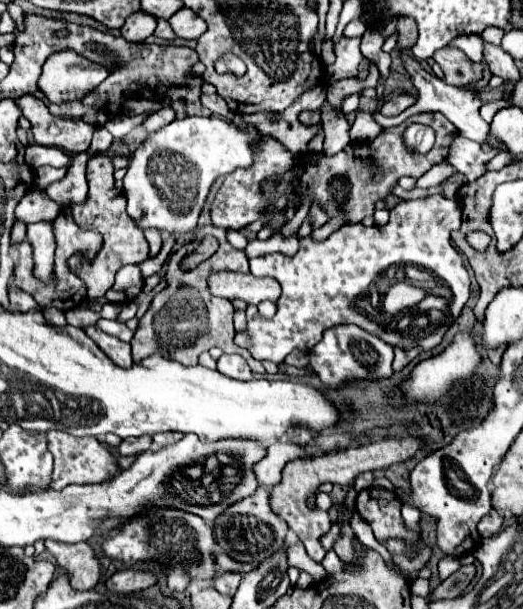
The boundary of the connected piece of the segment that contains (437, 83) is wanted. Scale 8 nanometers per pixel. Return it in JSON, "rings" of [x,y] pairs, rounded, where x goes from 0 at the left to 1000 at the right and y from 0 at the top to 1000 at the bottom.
{"rings":[[[767,89],[767,95],[771,95],[774,108],[778,108],[778,118],[782,118],[782,125],[786,125],[786,135],[790,135],[790,138],[797,141],[797,148],[801,148],[801,161],[797,161],[793,174],[786,174],[782,181],[774,181],[774,184],[767,187],[771,197],[782,194],[782,190],[790,190],[790,187],[801,187],[801,184],[839,184],[839,187],[847,187],[859,200],[870,204],[870,210],[874,210],[874,217],[878,217],[881,223],[889,223],[889,227],[897,227],[897,230],[904,230],[904,233],[916,233],[916,236],[935,236],[939,243],[950,243],[950,246],[969,246],[969,240],[962,236],[962,230],[939,223],[935,204],[916,190],[916,177],[920,177],[920,171],[924,171],[920,161],[916,161],[916,151],[920,151],[916,144],[859,141],[859,138],[851,138],[847,131],[839,131],[836,125],[824,125],[820,118],[805,115],[805,108],[801,108],[801,102],[797,102],[793,95],[786,95],[786,92],[778,92],[778,89]]]}

